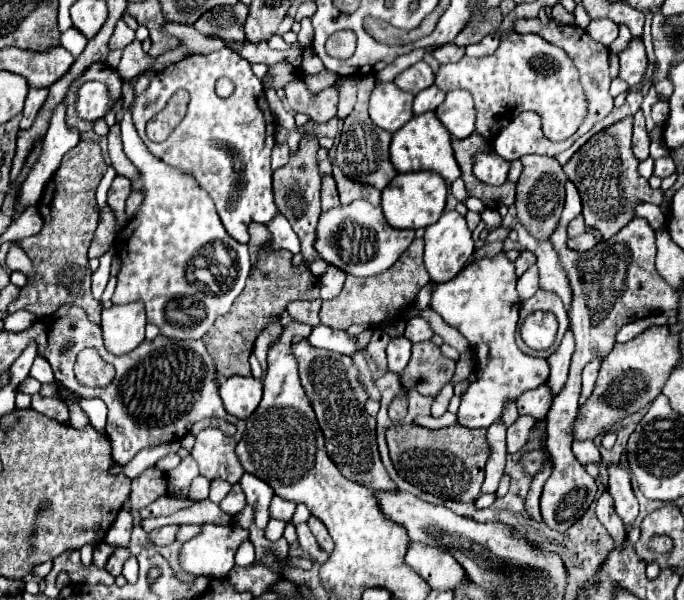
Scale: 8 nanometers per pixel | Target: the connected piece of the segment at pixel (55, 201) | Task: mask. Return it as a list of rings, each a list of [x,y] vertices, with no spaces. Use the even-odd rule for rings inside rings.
[[[80,142],[76,148],[64,154],[60,168],[54,172],[46,184],[36,208],[44,220],[44,228],[30,238],[24,238],[20,246],[32,260],[34,278],[22,288],[18,300],[8,306],[8,312],[20,308],[40,316],[50,316],[56,308],[64,304],[80,306],[86,310],[88,318],[100,324],[100,302],[92,298],[90,280],[92,270],[88,266],[88,246],[97,228],[99,214],[95,193],[108,166],[104,161],[100,146],[96,142]]]

